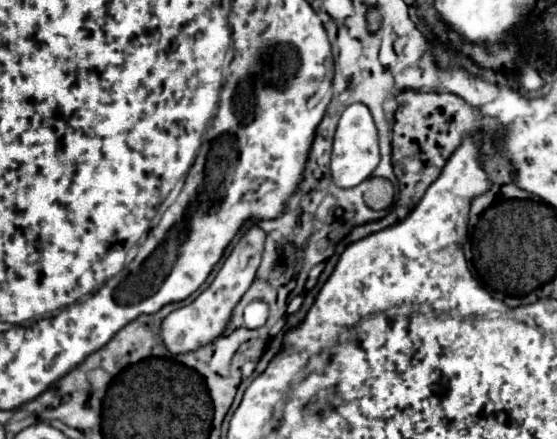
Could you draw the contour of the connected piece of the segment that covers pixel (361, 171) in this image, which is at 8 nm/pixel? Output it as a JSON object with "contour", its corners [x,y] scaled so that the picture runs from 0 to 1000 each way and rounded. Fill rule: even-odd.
{"contour":[[[636,235],[618,248],[603,289],[596,371],[592,371],[596,408],[607,426],[639,426],[643,417],[657,412],[668,399],[668,390],[679,380],[679,367],[682,367],[682,344],[679,344],[679,303],[671,271],[657,239]]]}

